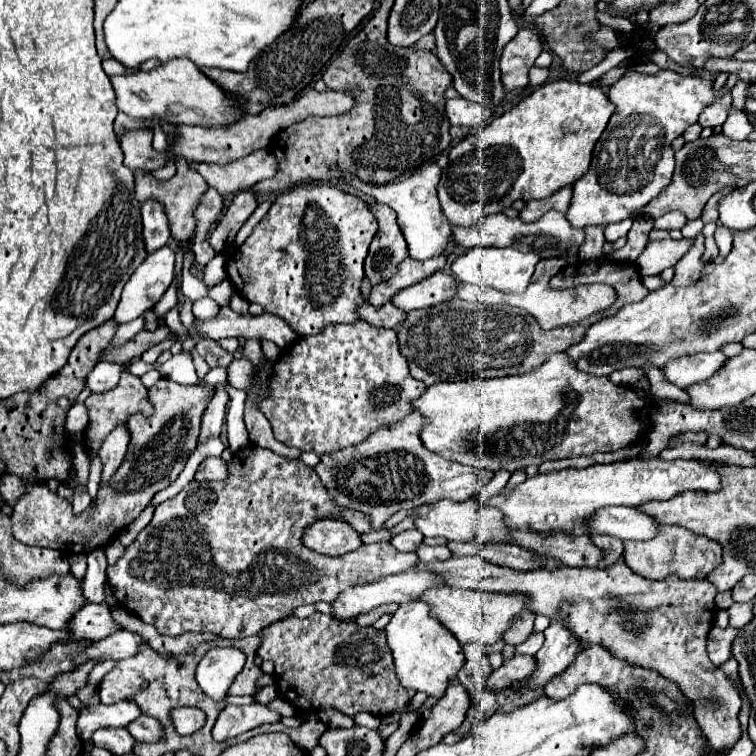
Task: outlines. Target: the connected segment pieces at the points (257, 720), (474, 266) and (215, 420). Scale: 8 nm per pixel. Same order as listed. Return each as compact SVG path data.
M227 705L213 727L213 737L215 741L225 741L249 729L255 729L263 723L279 723L279 721L281 721L281 715L267 709L265 705L249 705L249 707Z
M473 247L471 251L467 251L465 255L461 255L453 261L451 271L463 283L473 283L479 287L493 287L503 293L521 293L523 289L527 289L529 279L539 261L541 261L541 257L537 253L521 253L511 247L505 247L505 249Z
M215 385L213 387L213 397L205 407L203 413L203 425L201 425L201 435L199 435L199 443L207 441L209 437L217 437L221 435L221 427L225 421L225 411L227 411L227 401L229 401L229 393L225 385Z

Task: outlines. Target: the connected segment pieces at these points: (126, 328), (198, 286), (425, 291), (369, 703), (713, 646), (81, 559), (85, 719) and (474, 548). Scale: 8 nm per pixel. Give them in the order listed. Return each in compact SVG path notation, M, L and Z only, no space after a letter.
M143 317L135 319L135 321L127 323L127 325L121 325L121 327L117 329L117 333L115 333L115 337L113 337L113 341L111 341L111 347L113 347L113 349L117 349L117 347L125 345L125 341L133 339L141 329L143 329Z
M191 249L185 255L183 255L183 268L182 268L182 283L181 283L181 291L183 291L183 295L185 297L189 297L191 301L197 301L197 299L201 299L201 297L207 297L207 287L197 279L197 277L193 277L191 275L191 267L194 261L194 254Z
M437 271L431 277L397 291L391 297L391 305L403 311L425 309L427 305L437 305L439 301L447 301L447 297L455 297L455 289L451 289L451 281L455 281L453 275Z
M313 613L305 619L289 617L263 629L259 657L275 663L277 691L297 713L299 709L309 713L329 707L349 717L361 711L385 717L403 709L415 695L395 681L393 657L383 631L359 627L357 623L331 621L323 613Z
M715 625L711 627L707 635L707 655L715 667L719 667L731 657L731 645L733 645L735 633L739 631L733 627L725 627L725 629L715 627Z
M73 555L71 559L69 559L69 563L71 563L71 571L73 571L73 575L79 579L83 579L83 575L85 575L85 567L87 567L87 561L85 561L85 555Z
M121 701L115 705L89 705L84 706L79 712L77 719L77 735L83 741L91 739L91 733L99 727L125 727L127 723L131 723L133 719L137 719L139 707L129 703L129 701Z
M469 541L469 543L447 543L447 547L451 549L453 555L477 555L481 551L481 545Z

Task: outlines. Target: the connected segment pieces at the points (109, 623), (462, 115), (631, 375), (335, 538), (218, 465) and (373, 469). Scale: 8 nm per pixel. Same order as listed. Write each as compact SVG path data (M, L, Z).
M85 603L73 617L67 627L67 633L71 635L67 641L99 641L111 633L117 633L121 625L117 625L111 617L111 609L107 603L95 605Z
M459 97L459 99L451 99L445 103L445 115L447 115L451 125L477 127L491 117L491 111L479 107L477 103L471 103L471 101Z
M621 369L621 371L615 371L615 373L611 373L609 375L609 381L611 383L617 383L617 385L631 385L631 383L635 383L639 377L643 377L645 373L641 371L641 369Z
M321 519L303 531L301 543L321 555L339 557L361 545L359 533L345 521Z
M207 457L201 465L199 465L199 469L197 469L197 473L195 473L195 479L197 481L221 481L221 479L225 479L227 477L227 469L225 469L227 465L225 465L225 461L221 459L221 457Z
M411 413L393 425L379 427L367 441L321 455L315 473L335 505L367 515L371 529L379 531L381 525L401 509L415 509L439 499L467 501L493 479L491 471L467 469L467 465L447 461L425 449L419 441L419 425L423 425L423 417Z

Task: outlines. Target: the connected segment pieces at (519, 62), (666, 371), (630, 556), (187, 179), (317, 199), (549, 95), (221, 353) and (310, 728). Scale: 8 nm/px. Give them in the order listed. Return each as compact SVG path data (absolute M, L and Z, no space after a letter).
M519 29L515 39L505 45L501 55L501 79L505 91L525 89L529 85L527 73L533 67L537 55L543 51L543 43L535 29Z
M721 351L679 357L667 361L667 365L663 367L663 375L665 381L685 389L685 385L699 383L711 377L719 369L719 365L723 365L723 361L727 361L727 357Z
M665 525L659 527L659 533L649 541L623 541L623 561L639 575L647 579L661 581L667 575L679 575L683 579L705 579L711 569L715 569L721 561L721 545L707 537L699 537L683 527Z
M181 157L177 159L177 175L169 181L157 181L151 173L135 173L135 197L139 199L139 203L143 203L149 197L155 197L157 201L161 201L169 217L169 227L173 231L173 237L189 245L193 245L195 225L197 225L193 213L199 205L199 199L205 195L205 191L207 191L207 183L203 181L203 177L199 177L199 173L195 173L193 169L187 169L187 159L181 159Z
M329 183L297 185L277 195L253 233L233 251L227 259L227 277L241 297L249 303L259 303L267 313L281 317L297 335L317 335L327 323L351 323L359 319L355 309L363 303L359 289L363 261L375 233L377 221L367 209L367 203L357 195L349 195Z
M559 79L535 89L511 111L493 119L493 123L489 123L477 135L465 137L449 151L449 165L443 169L439 181L439 201L445 217L453 225L467 227L479 221L481 213L501 213L517 199L545 199L557 189L575 183L579 177L583 177L583 173L587 173L593 147L613 113L615 105L597 85L583 85L575 79Z
M197 341L199 355L203 355L203 359L211 365L211 367L223 367L227 369L229 363L233 361L233 355L229 351L225 351L217 341Z
M305 721L299 729L283 727L283 733L287 733L291 737L291 741L295 741L295 745L299 745L305 751L313 751L313 747L319 743L319 737L323 735L323 731L327 731L327 725L315 723L315 721Z

